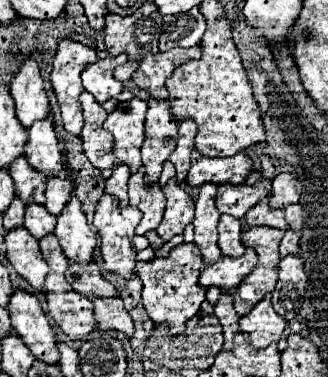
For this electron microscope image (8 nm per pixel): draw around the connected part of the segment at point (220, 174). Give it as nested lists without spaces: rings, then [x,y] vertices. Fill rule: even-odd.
[[[199,151],[191,153],[191,169],[187,173],[189,185],[203,185],[203,183],[231,183],[239,185],[247,179],[253,169],[253,161],[247,157],[245,151],[233,157],[203,157]]]

